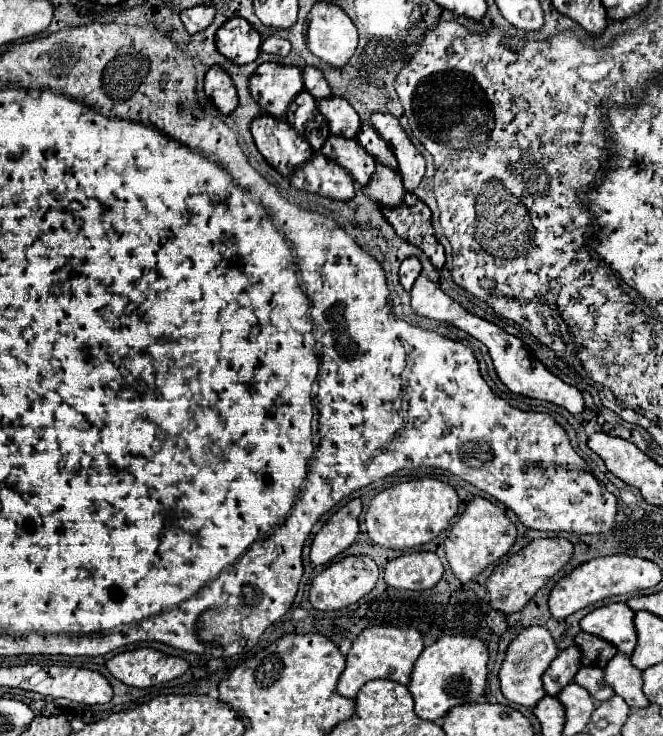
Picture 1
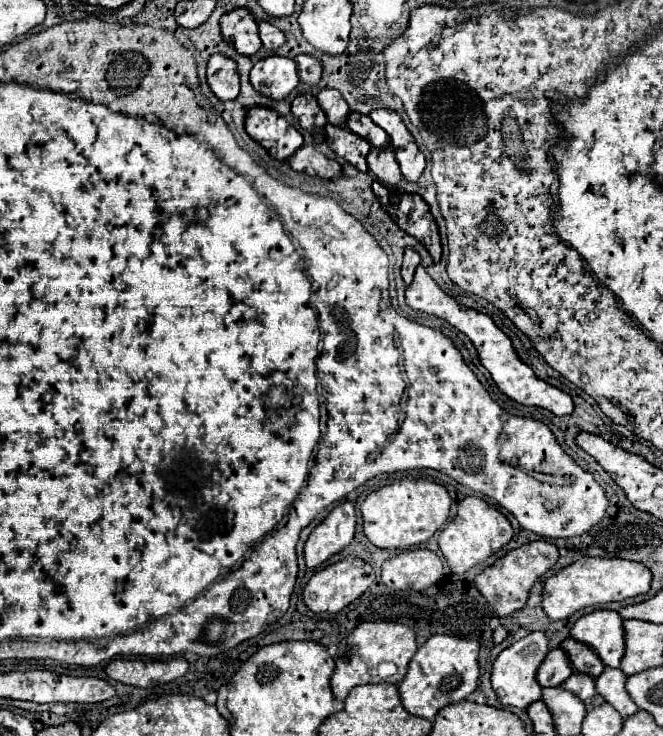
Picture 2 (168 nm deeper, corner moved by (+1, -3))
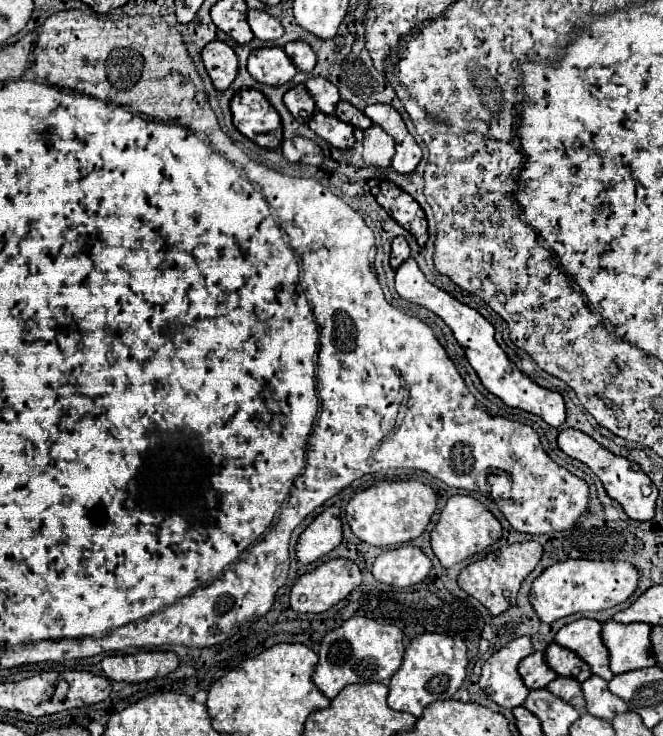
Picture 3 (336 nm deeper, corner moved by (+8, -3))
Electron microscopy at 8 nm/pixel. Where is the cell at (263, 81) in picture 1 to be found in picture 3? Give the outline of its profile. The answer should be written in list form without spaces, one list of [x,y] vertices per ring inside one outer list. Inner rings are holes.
[[[262,47],[248,57],[250,75],[266,85],[284,85],[296,75],[294,63],[284,55],[282,47]]]

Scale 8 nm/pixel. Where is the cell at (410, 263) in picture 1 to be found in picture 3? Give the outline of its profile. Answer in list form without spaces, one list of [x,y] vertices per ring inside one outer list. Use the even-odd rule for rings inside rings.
[[[396,237],[396,239],[392,241],[392,253],[390,253],[390,263],[392,263],[392,267],[398,269],[398,265],[400,265],[402,261],[406,261],[408,257],[410,257],[410,247],[408,247],[406,239],[404,239],[404,237]]]

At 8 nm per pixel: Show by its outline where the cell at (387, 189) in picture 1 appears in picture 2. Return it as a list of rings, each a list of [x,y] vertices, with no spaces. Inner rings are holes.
[[[371,149],[371,153],[367,155],[367,163],[371,173],[377,177],[379,183],[383,183],[385,187],[393,189],[397,183],[401,183],[401,171],[399,171],[399,163],[395,161],[393,149]]]

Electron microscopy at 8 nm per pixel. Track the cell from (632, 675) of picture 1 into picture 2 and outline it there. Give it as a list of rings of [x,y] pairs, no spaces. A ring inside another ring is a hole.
[[[605,667],[603,673],[595,679],[597,691],[605,697],[607,703],[611,703],[621,717],[631,717],[639,711],[639,707],[633,703],[631,695],[625,689],[627,675],[623,675],[619,669]]]

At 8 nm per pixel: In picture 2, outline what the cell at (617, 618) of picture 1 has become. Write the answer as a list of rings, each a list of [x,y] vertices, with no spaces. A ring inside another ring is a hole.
[[[591,611],[571,629],[571,637],[589,645],[607,667],[619,667],[625,651],[623,619],[617,611]]]

